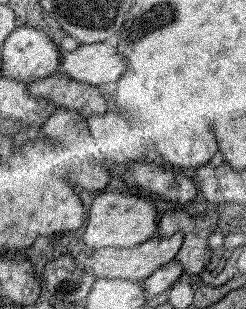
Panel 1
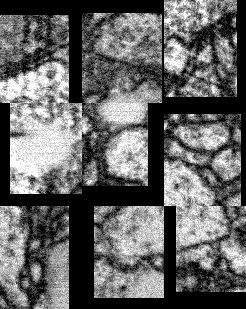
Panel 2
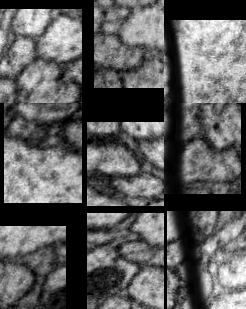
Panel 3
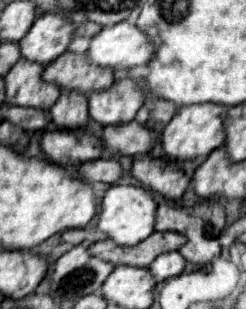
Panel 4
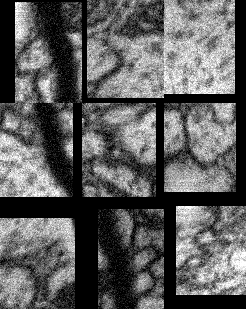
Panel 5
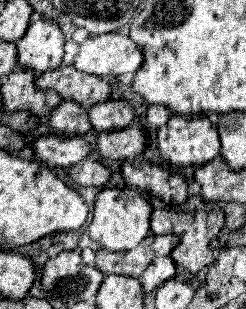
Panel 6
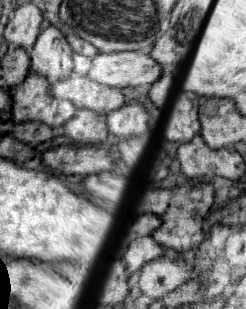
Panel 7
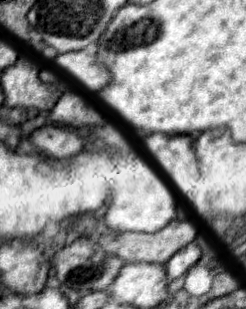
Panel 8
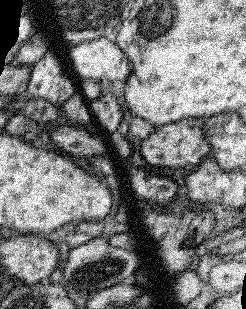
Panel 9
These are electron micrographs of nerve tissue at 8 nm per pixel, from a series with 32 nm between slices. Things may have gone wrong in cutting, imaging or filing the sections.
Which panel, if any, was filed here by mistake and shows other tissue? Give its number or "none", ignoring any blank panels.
2

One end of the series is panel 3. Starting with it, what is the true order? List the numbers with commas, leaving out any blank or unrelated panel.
3, 4, 9, 7, 6, 5, 8, 1

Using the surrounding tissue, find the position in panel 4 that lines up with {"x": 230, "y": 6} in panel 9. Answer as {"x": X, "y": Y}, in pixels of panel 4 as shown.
{"x": 238, "y": 0}

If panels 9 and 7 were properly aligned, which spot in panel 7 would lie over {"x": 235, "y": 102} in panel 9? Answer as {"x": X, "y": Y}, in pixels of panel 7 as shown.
{"x": 239, "y": 88}

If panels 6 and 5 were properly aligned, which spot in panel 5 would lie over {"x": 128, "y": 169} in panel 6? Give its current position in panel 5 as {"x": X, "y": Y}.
{"x": 101, "y": 166}

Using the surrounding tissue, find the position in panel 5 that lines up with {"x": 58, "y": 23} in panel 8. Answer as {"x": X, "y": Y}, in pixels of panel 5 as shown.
{"x": 70, "y": 19}

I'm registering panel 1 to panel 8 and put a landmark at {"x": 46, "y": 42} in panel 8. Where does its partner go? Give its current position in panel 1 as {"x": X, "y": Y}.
{"x": 69, "y": 31}

